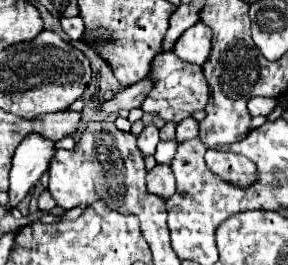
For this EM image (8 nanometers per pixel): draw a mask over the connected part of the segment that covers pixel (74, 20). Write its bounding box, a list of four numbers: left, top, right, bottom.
[60,17,84,40]

